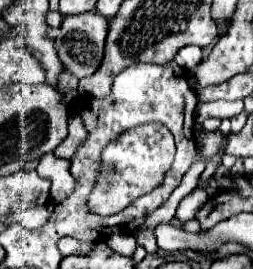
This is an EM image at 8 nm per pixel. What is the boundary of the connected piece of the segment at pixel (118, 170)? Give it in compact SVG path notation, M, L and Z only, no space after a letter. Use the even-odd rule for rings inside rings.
M144 124L122 134L102 152L102 160L106 162L106 176L98 176L98 184L88 198L88 206L104 216L124 210L130 202L152 192L162 183L174 162L174 154L174 138L164 124ZM148 162L156 162L156 170L154 164L148 166Z

